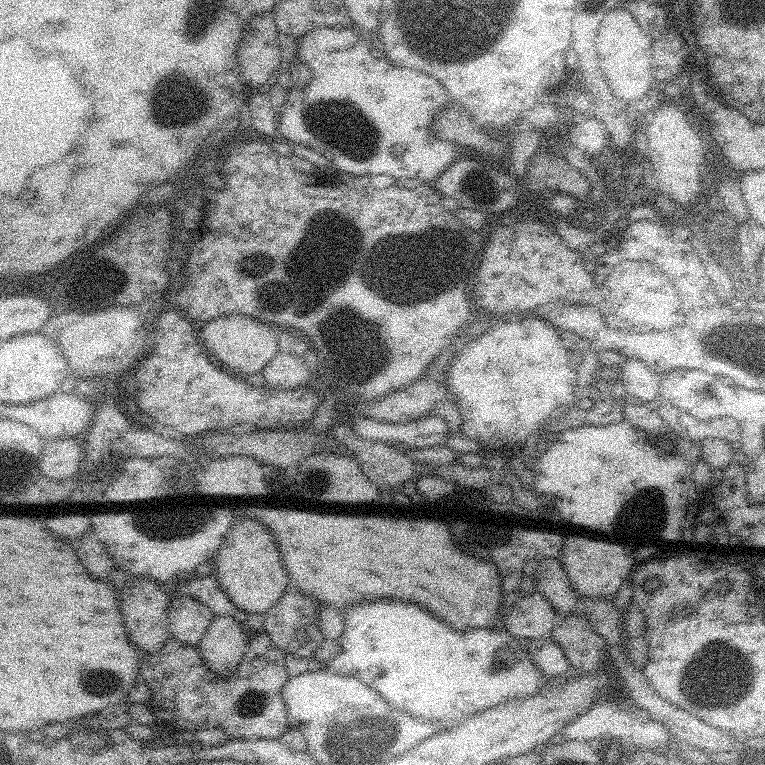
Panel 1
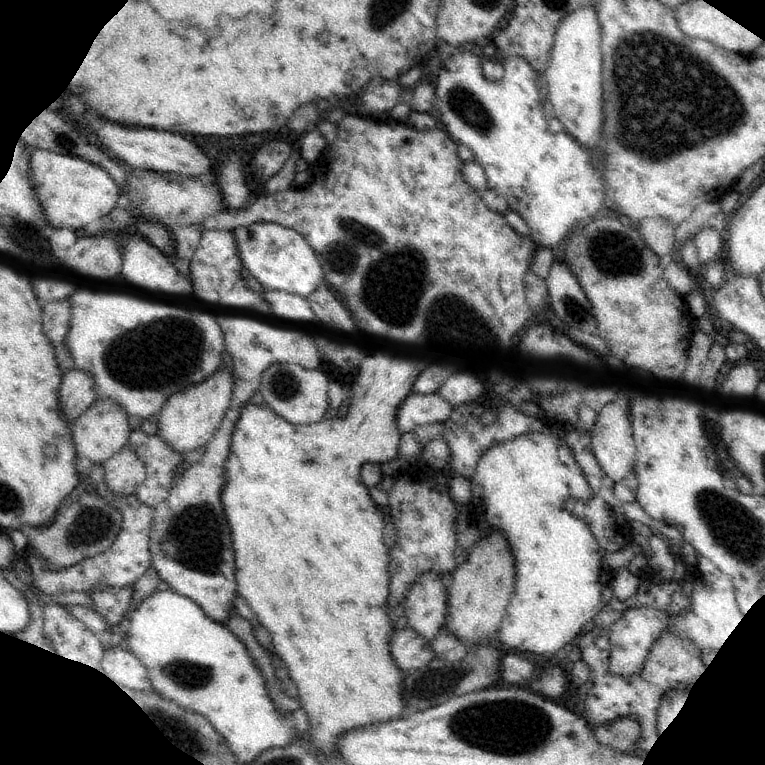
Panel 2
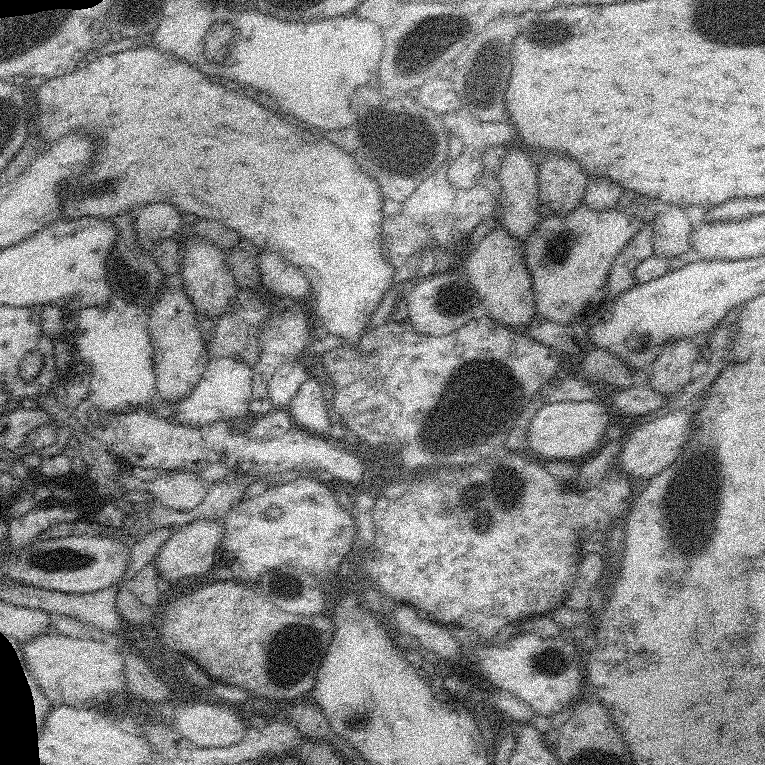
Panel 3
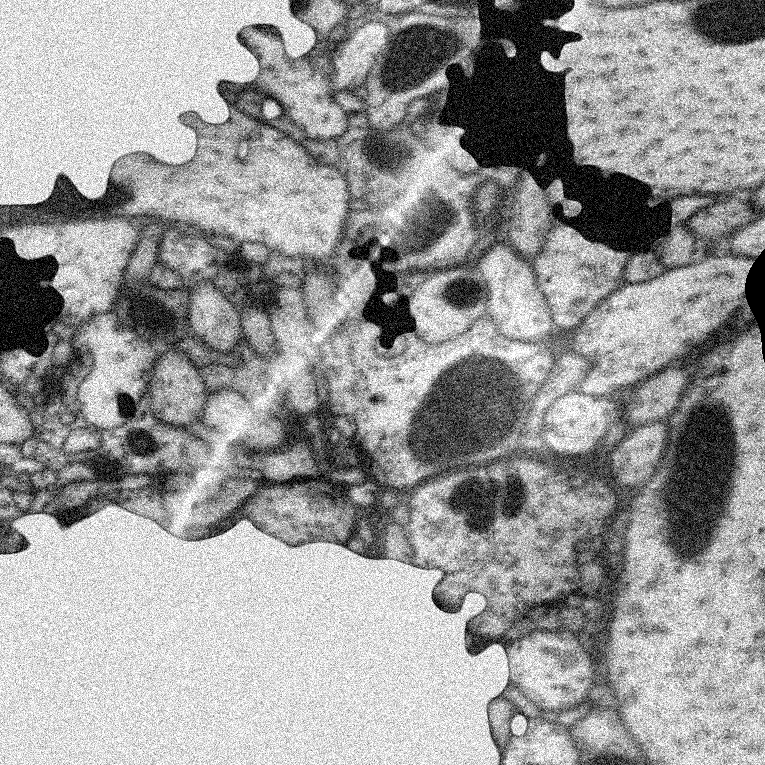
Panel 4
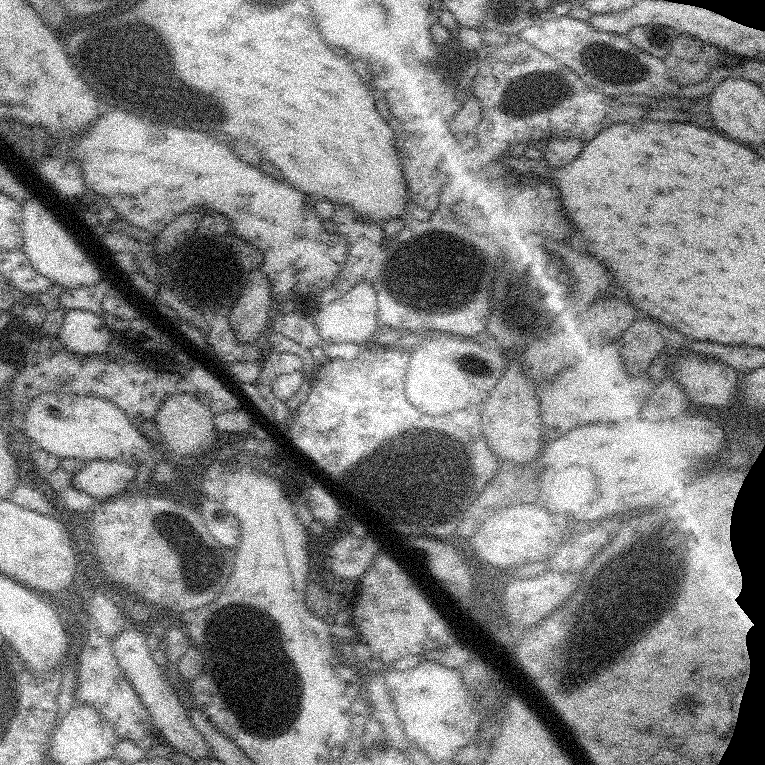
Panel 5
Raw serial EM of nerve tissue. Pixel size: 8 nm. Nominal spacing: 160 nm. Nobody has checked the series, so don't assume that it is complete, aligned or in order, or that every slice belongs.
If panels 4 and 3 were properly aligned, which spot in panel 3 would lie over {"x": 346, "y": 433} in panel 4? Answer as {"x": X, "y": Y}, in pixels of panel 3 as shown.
{"x": 341, "y": 441}

